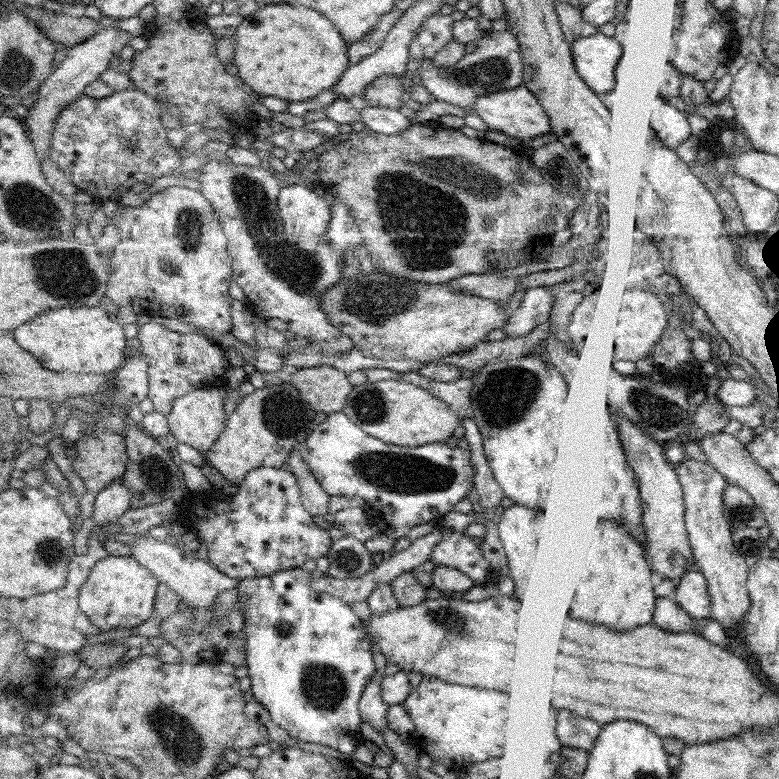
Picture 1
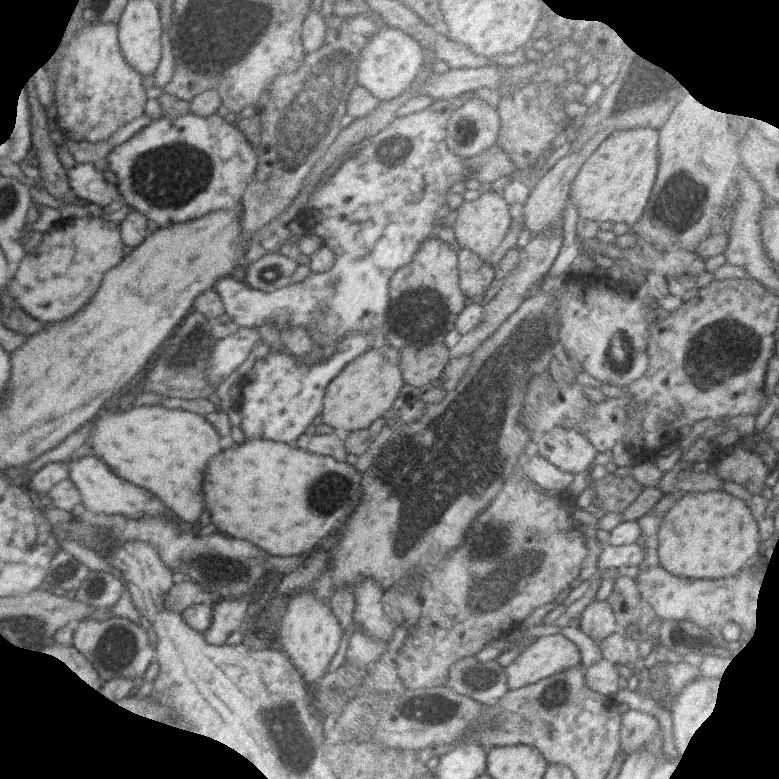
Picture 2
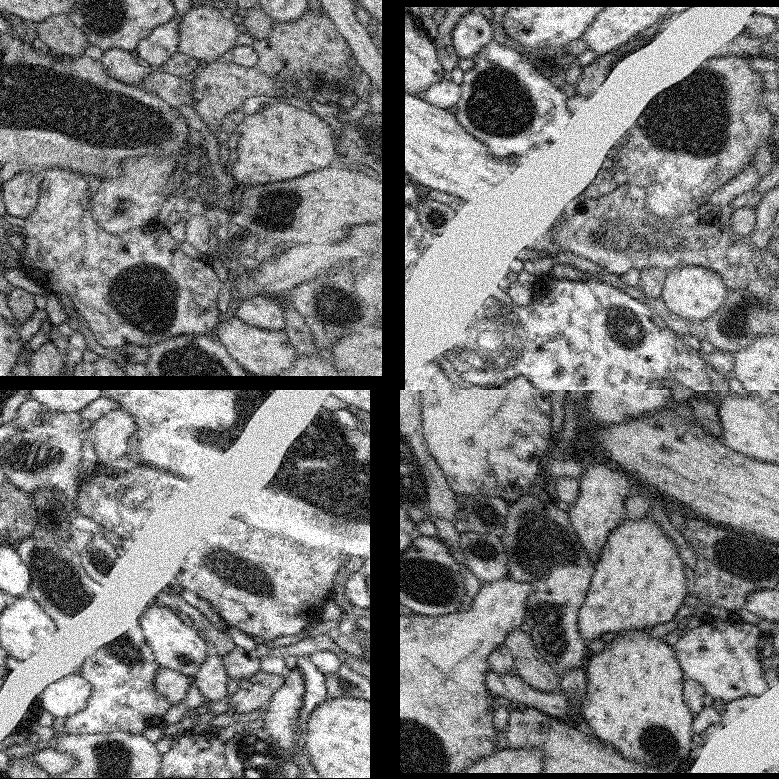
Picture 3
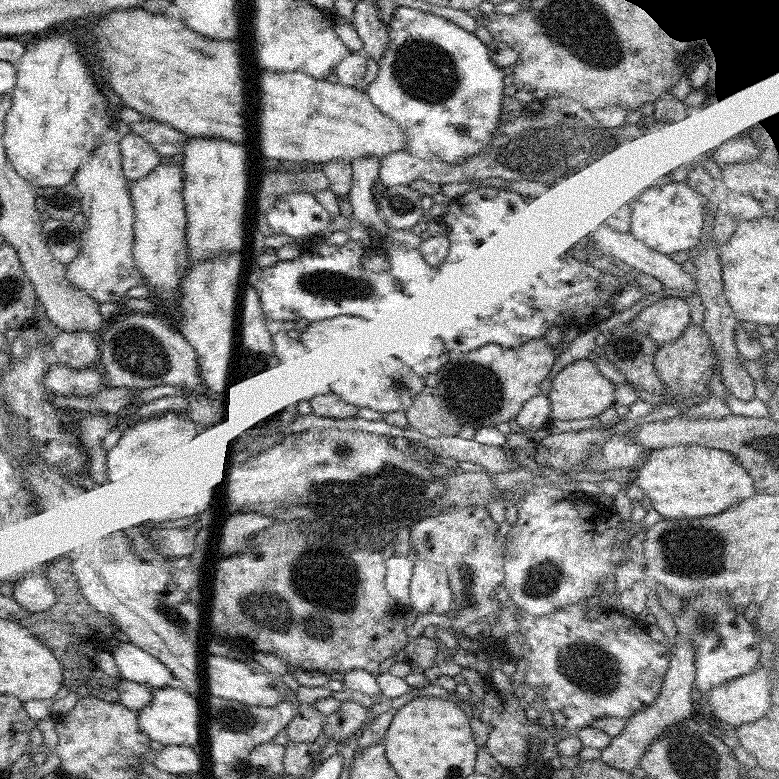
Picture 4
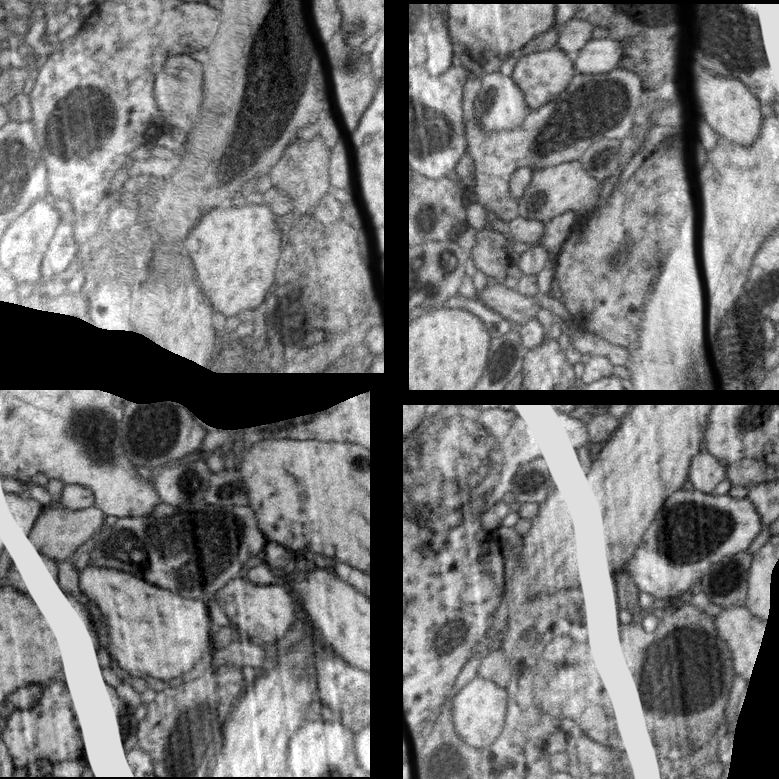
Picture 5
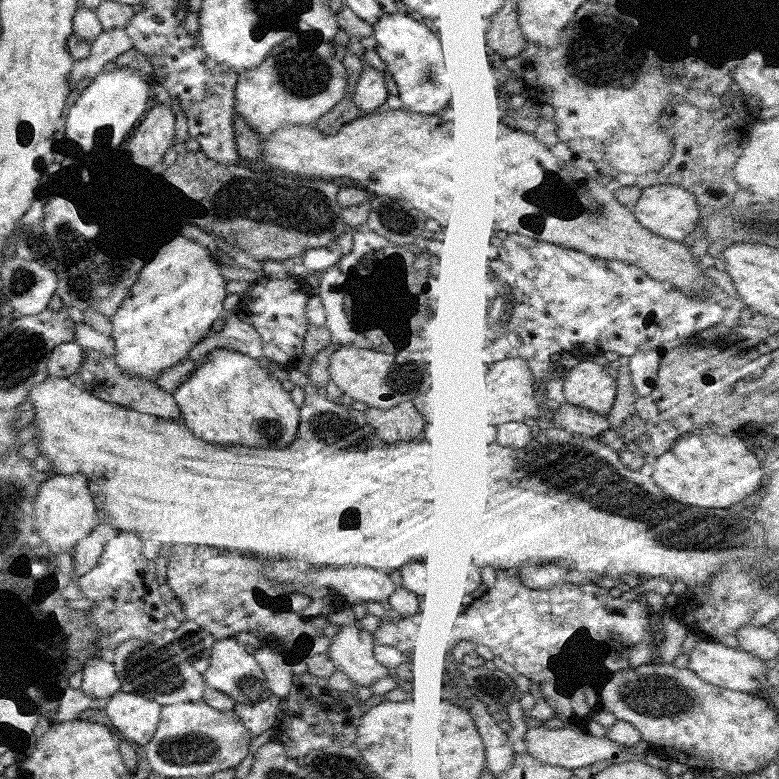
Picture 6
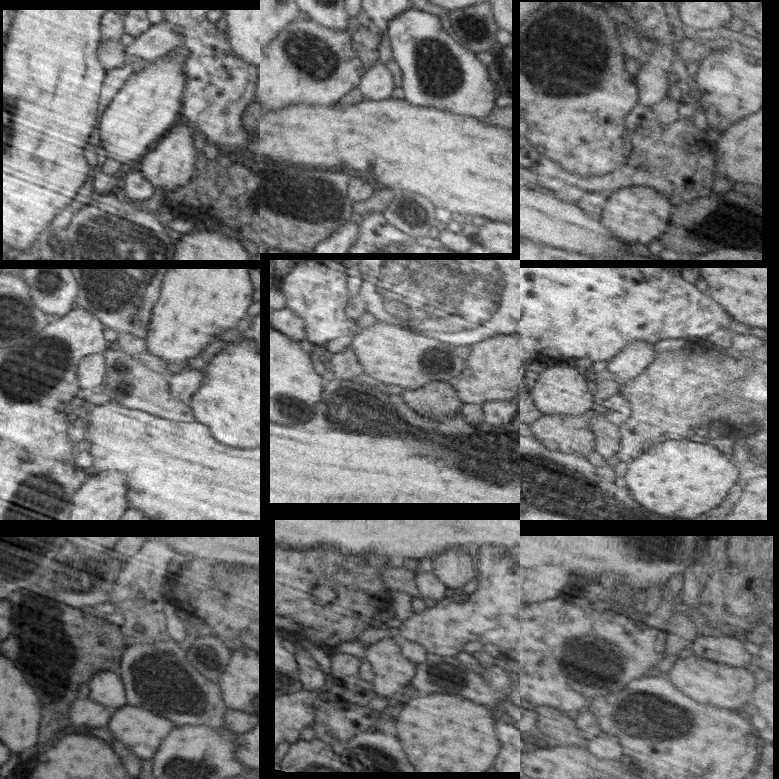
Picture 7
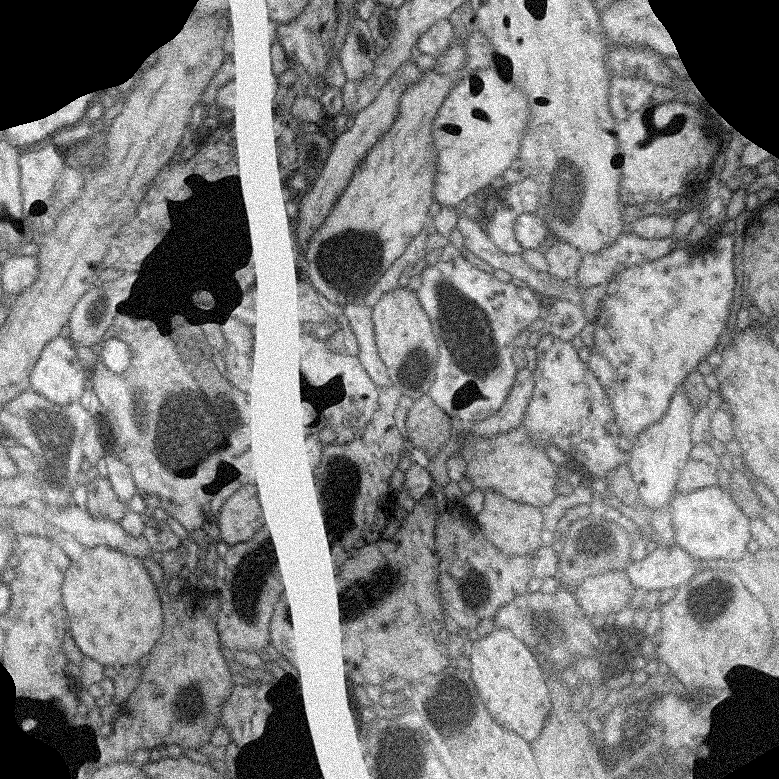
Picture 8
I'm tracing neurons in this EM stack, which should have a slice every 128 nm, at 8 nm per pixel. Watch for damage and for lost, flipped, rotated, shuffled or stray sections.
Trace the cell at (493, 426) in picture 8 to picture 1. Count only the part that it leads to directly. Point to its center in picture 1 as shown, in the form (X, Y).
(314, 497)

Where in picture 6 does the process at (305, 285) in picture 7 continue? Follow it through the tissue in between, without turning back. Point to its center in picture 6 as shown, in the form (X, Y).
(276, 308)

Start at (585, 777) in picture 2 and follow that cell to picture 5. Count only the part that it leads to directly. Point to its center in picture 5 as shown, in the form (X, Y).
(593, 104)

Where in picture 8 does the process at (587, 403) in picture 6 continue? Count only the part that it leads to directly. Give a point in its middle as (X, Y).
(515, 528)

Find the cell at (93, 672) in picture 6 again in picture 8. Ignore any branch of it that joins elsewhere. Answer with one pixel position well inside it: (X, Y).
(17, 274)

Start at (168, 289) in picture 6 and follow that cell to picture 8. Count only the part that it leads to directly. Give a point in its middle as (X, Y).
(474, 132)

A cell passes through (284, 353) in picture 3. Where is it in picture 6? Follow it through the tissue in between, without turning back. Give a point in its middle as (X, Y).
(714, 664)

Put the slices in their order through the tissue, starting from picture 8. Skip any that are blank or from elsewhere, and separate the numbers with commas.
8, 1, 4, 2, 3, 5, 7, 6

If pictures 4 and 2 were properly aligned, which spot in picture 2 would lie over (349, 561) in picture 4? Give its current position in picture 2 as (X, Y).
(494, 506)

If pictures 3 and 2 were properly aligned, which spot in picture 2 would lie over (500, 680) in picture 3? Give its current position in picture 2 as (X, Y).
(221, 627)

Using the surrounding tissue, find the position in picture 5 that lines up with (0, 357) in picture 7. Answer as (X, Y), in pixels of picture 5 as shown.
(116, 409)

